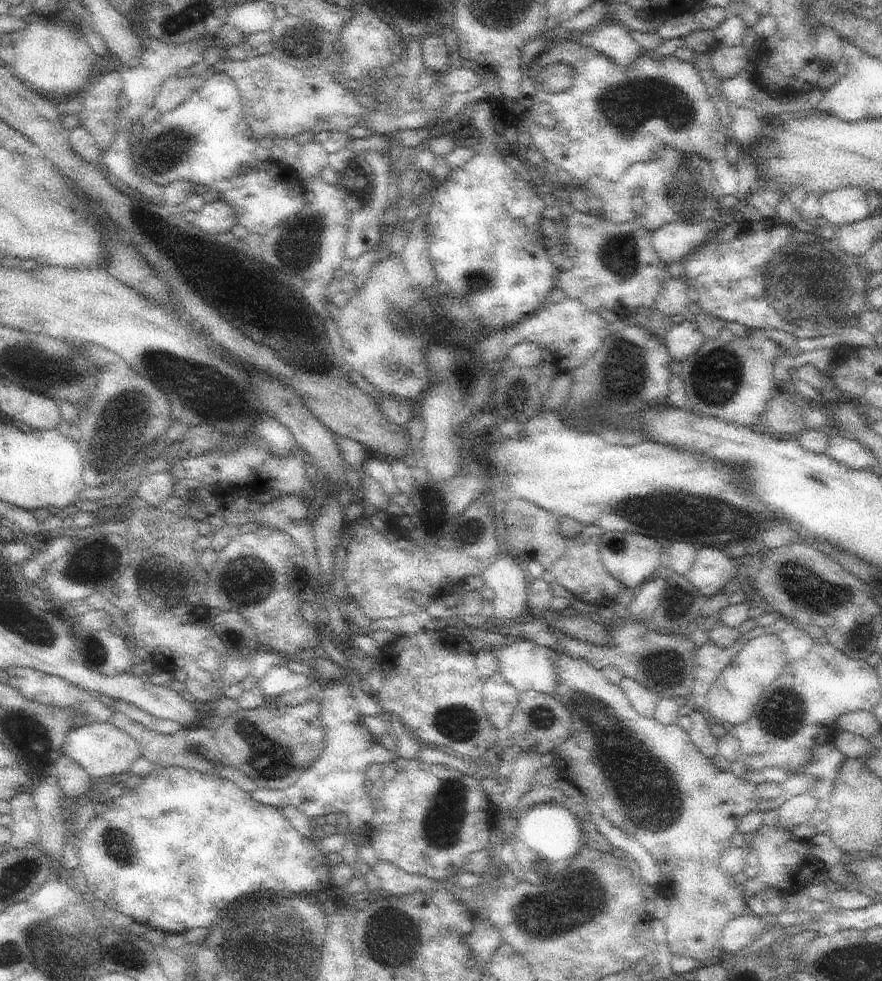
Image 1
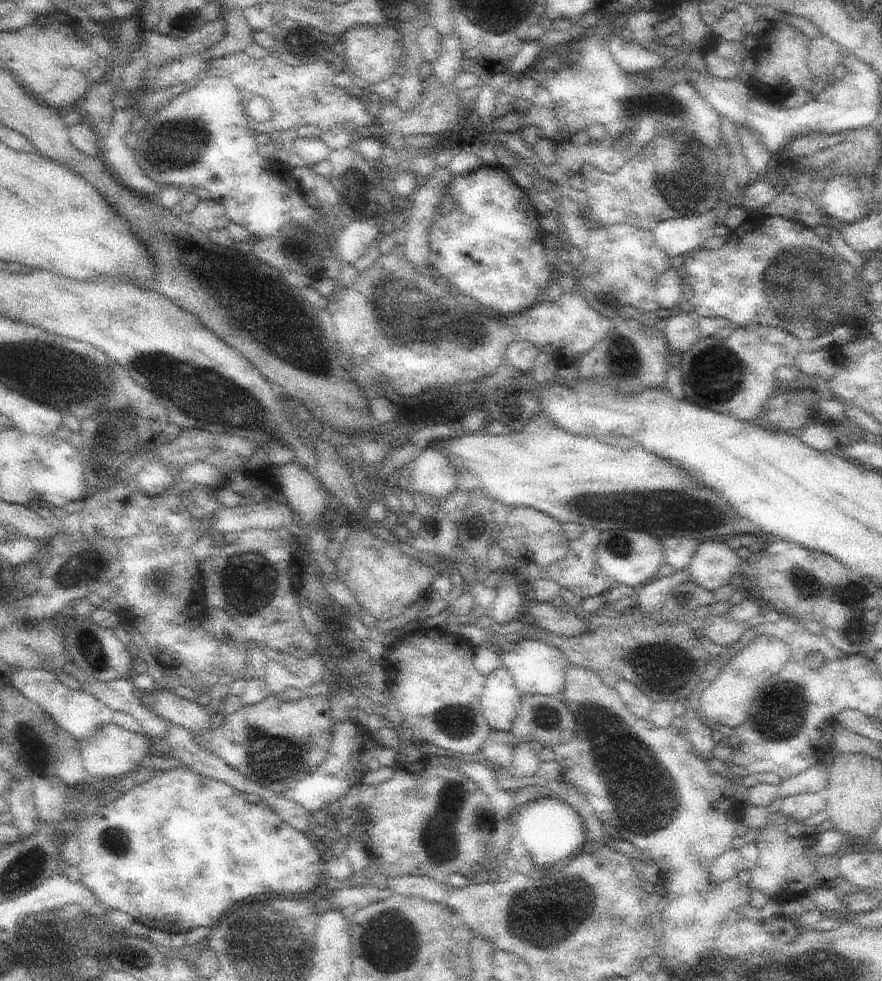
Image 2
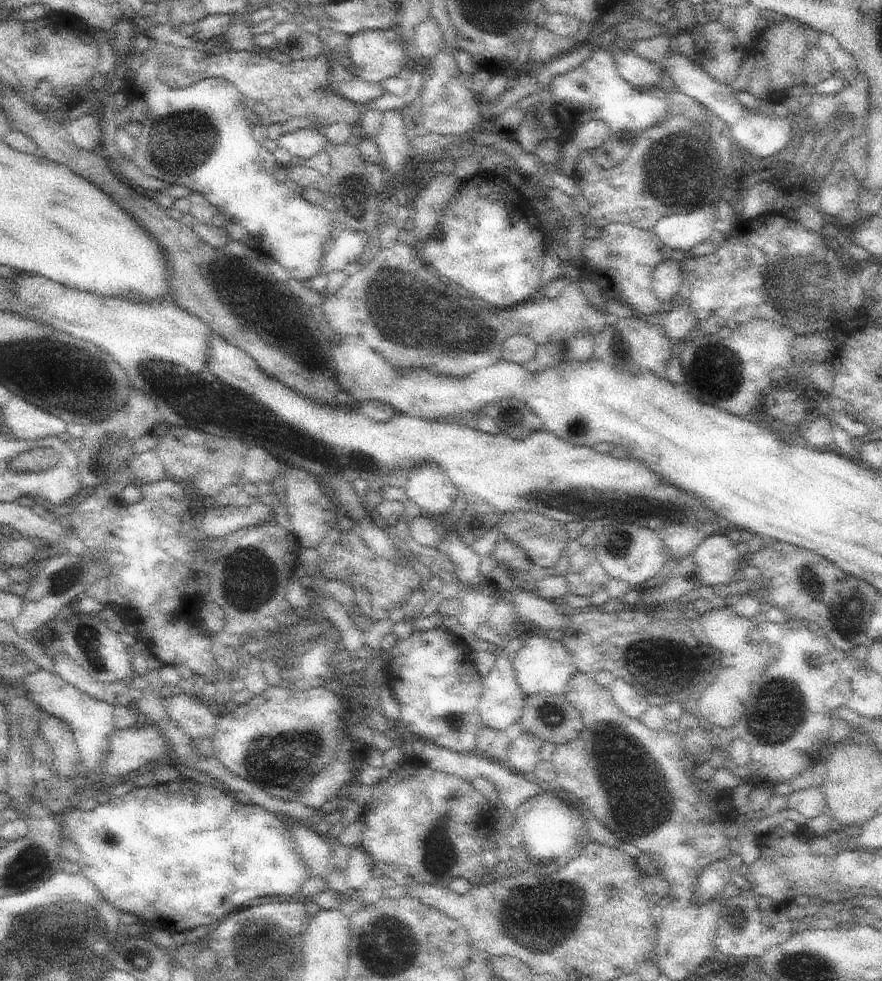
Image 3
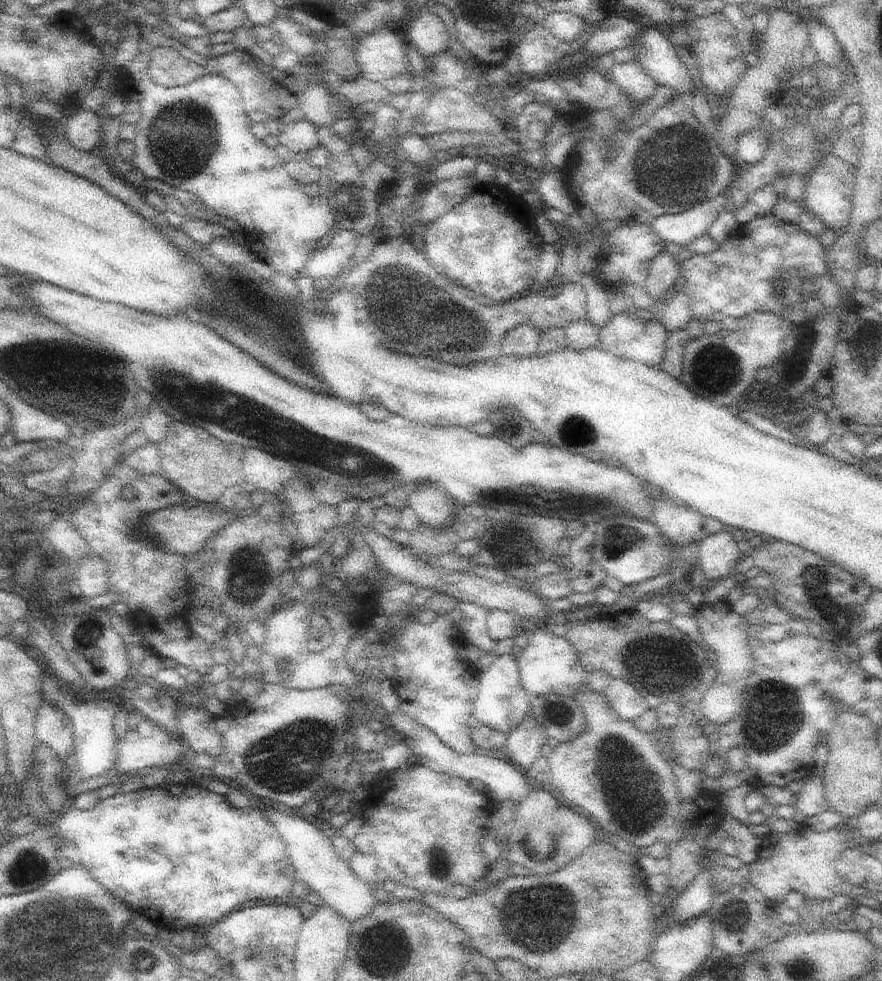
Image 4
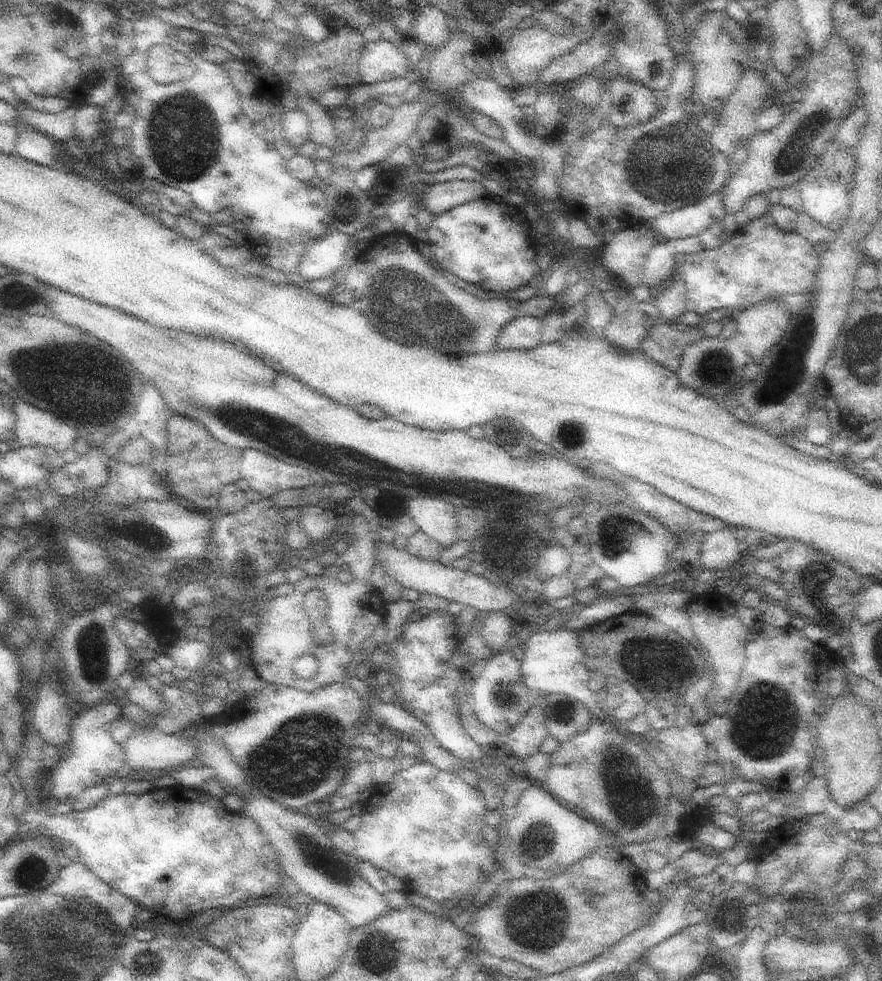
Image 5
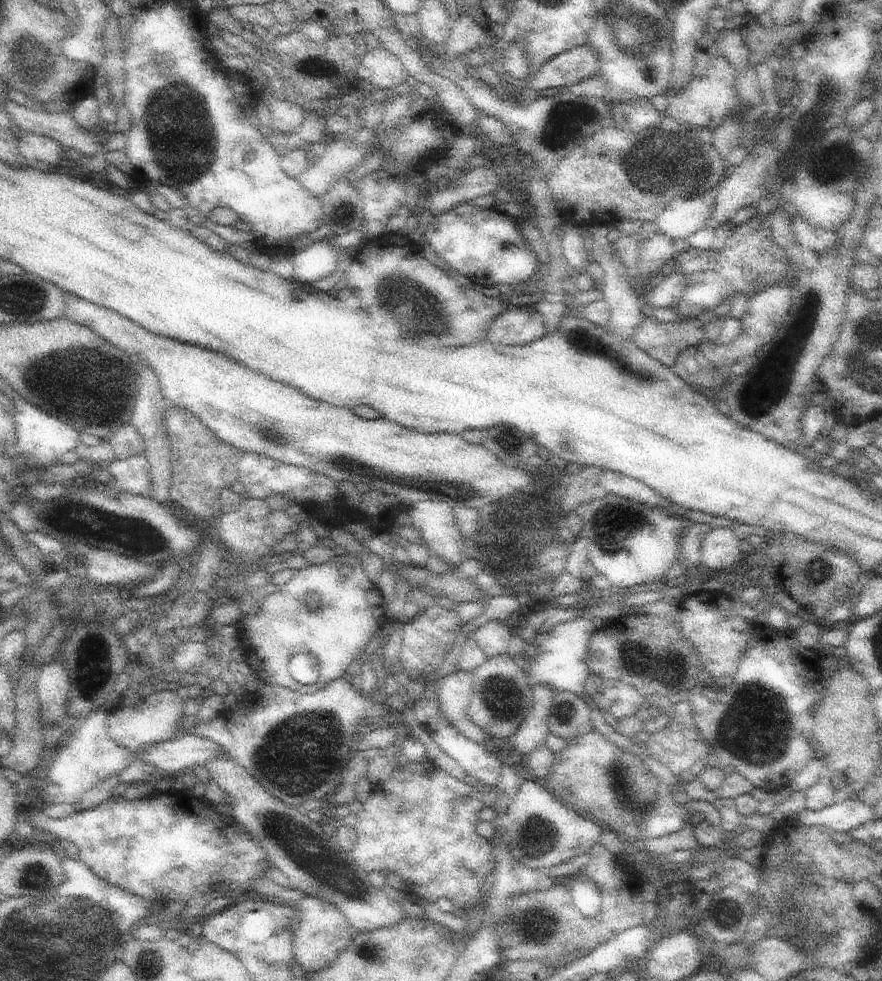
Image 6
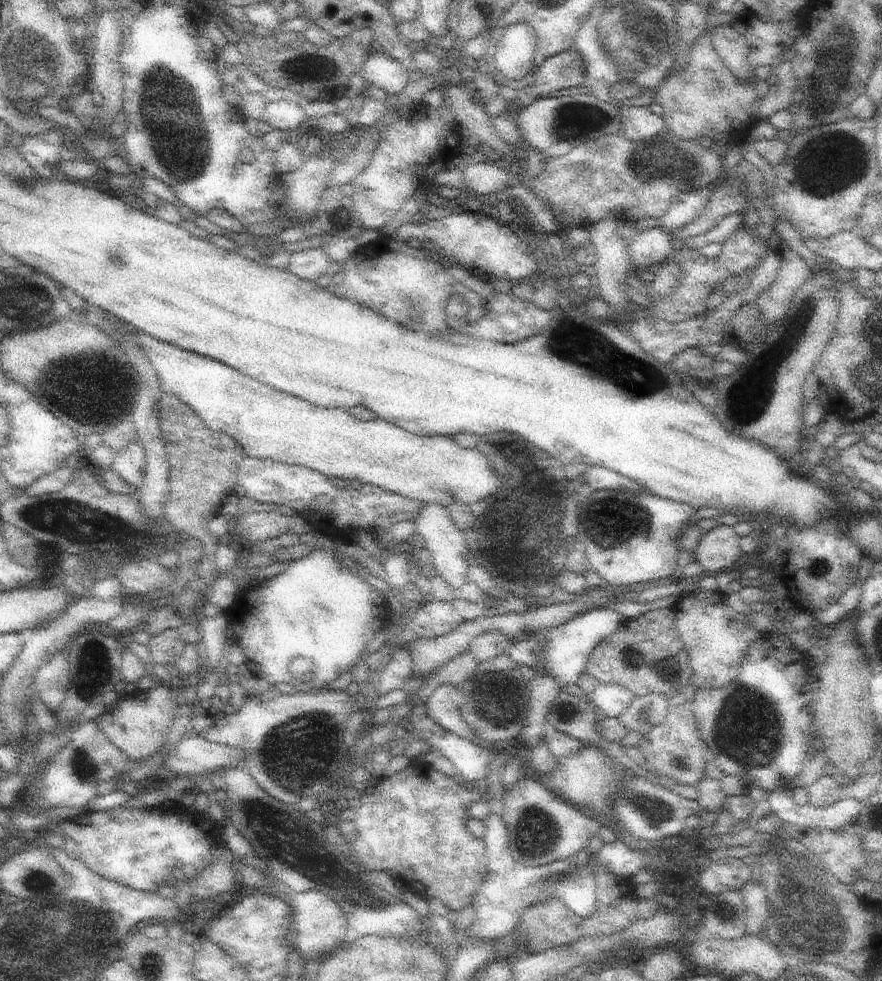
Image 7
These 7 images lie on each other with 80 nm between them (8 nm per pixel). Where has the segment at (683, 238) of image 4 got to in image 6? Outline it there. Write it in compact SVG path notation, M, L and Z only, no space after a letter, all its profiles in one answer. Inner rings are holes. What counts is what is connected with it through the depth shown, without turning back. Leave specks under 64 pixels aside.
M716 189L704 192L702 196L685 199L676 197L655 220L660 232L674 240L694 236L698 230L708 226L715 213Z

